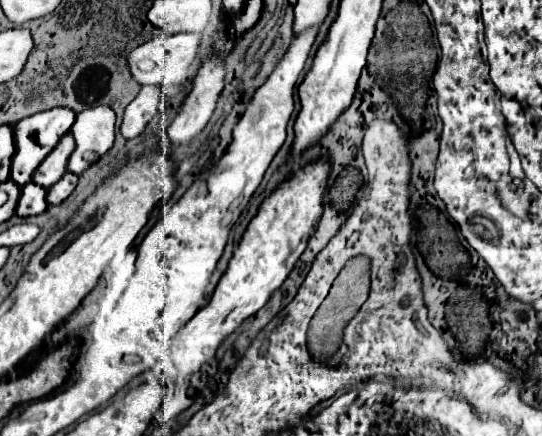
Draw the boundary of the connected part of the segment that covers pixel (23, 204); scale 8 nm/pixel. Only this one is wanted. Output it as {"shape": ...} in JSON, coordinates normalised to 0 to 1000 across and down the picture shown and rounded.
{"shape":[[[48,422],[41,431],[41,450],[30,477],[33,495],[66,495],[89,482],[89,459],[85,459],[85,431],[74,431],[70,422]]]}

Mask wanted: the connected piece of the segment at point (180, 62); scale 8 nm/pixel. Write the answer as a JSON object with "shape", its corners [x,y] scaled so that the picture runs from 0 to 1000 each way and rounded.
{"shape":[[[336,73],[336,78],[295,78],[273,96],[266,96],[262,106],[247,110],[236,147],[240,147],[240,165],[247,174],[247,183],[255,193],[292,193],[292,197],[328,197],[339,183],[347,183],[347,156],[362,133],[369,106],[369,78],[351,78],[351,73]]]}

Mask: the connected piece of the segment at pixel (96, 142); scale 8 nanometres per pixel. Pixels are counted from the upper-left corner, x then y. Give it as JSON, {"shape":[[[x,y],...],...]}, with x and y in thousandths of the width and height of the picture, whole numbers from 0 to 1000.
{"shape":[[[177,243],[140,261],[140,280],[129,294],[140,317],[140,344],[125,367],[125,390],[151,399],[166,372],[155,362],[159,349],[192,358],[210,335],[214,261],[203,243]]]}

